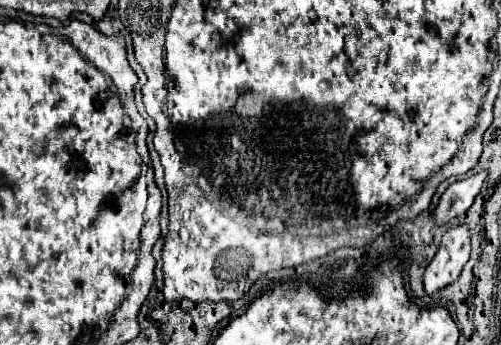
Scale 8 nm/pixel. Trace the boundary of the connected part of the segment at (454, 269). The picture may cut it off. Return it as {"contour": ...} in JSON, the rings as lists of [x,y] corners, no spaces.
{"contour":[[[457,225],[447,229],[437,255],[425,269],[425,275],[423,275],[425,291],[431,295],[451,285],[459,277],[463,265],[469,261],[469,251],[471,251],[469,227]]]}

